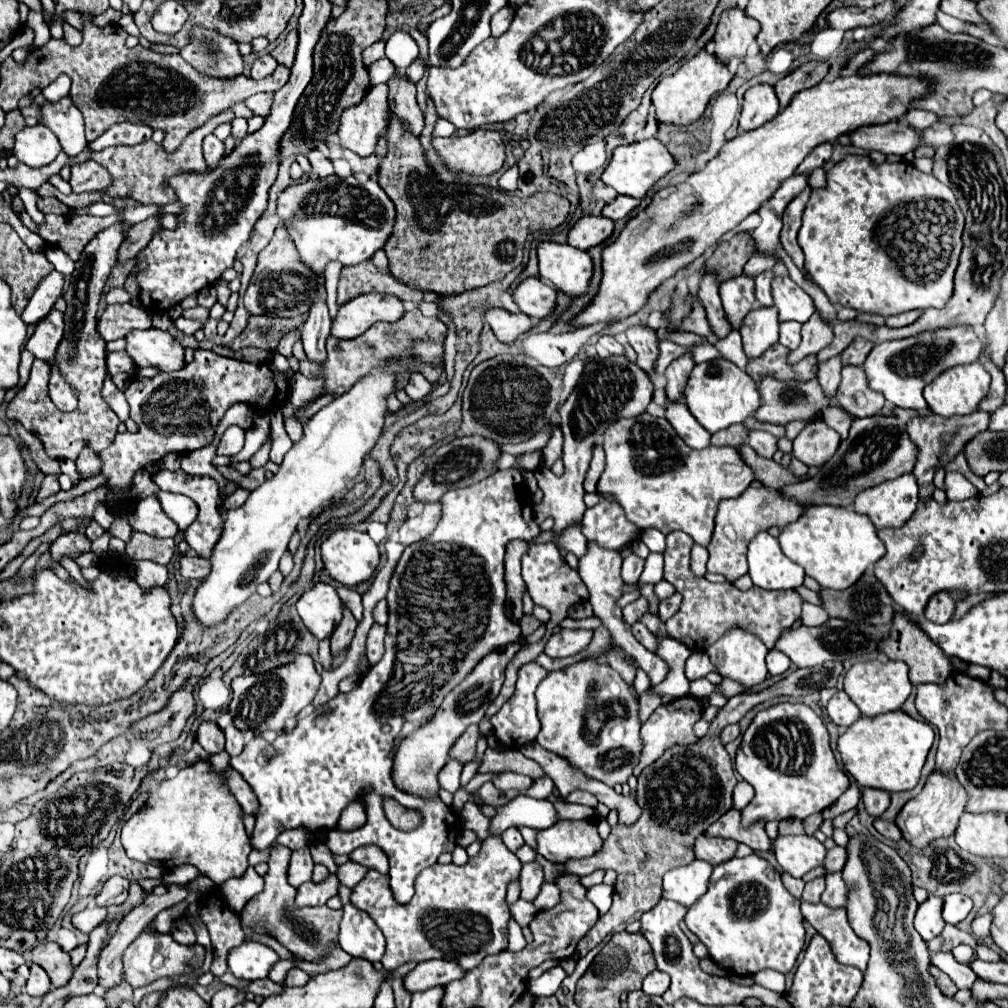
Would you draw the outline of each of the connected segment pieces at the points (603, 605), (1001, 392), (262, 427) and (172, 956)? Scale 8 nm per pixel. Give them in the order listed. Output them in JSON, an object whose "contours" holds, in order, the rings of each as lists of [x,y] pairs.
{"contours":[[[[589,544],[589,550],[587,554],[579,560],[579,576],[581,580],[585,582],[585,586],[589,588],[589,602],[593,606],[593,614],[611,630],[613,634],[613,642],[621,648],[627,650],[627,654],[631,654],[635,660],[637,660],[637,666],[643,668],[649,678],[651,678],[651,685],[657,686],[659,682],[665,680],[667,672],[669,672],[669,666],[653,652],[649,652],[645,646],[641,646],[633,634],[631,634],[631,628],[623,622],[623,616],[621,616],[621,606],[617,606],[617,600],[623,596],[623,580],[621,580],[621,554],[619,552],[611,552],[611,550],[605,550],[605,548],[599,548],[597,544]]],[[[985,352],[981,354],[979,362],[987,368],[987,372],[991,372],[991,390],[985,396],[985,400],[979,404],[979,410],[993,412],[995,408],[1001,408],[1005,404],[1005,378],[1003,378],[1003,372],[997,370],[997,366],[993,366],[989,362],[989,358],[985,356]]],[[[255,414],[253,418],[253,426],[247,430],[247,436],[245,436],[245,446],[239,454],[235,454],[231,460],[229,460],[229,466],[233,464],[239,464],[243,460],[249,460],[267,440],[269,436],[269,418],[261,418],[259,414]]],[[[145,928],[141,932],[141,936],[125,950],[123,956],[123,968],[125,968],[125,980],[133,986],[133,988],[141,988],[147,986],[159,978],[175,978],[175,976],[189,976],[193,974],[197,968],[201,968],[205,958],[205,950],[203,946],[183,946],[177,944],[171,934],[153,934],[149,928]]]]}

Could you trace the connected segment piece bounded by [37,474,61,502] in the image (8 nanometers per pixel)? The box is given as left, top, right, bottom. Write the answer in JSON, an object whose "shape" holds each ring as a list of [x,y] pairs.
{"shape":[[[45,476],[43,478],[43,482],[41,482],[41,488],[39,488],[39,494],[37,494],[37,502],[41,502],[41,500],[45,500],[45,498],[49,498],[49,496],[53,496],[53,494],[57,494],[61,488],[59,488],[59,482],[57,482],[57,476]]]}

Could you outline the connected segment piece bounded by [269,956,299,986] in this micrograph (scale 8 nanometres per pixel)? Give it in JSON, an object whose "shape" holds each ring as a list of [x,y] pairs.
{"shape":[[[293,956],[291,960],[279,960],[279,962],[273,966],[273,970],[269,972],[269,978],[271,978],[273,982],[277,982],[277,984],[281,984],[281,986],[283,986],[285,976],[287,976],[287,972],[295,966],[295,962],[299,962],[295,956]]]}

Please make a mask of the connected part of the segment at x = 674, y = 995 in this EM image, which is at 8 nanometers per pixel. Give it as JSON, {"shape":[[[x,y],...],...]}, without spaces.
{"shape":[[[661,900],[653,910],[645,912],[641,916],[641,932],[653,948],[657,968],[671,976],[671,986],[663,994],[663,1000],[667,1004],[673,1004],[679,998],[691,998],[691,1000],[695,1000],[699,1004],[705,1004],[705,1006],[729,1006],[729,1004],[743,1004],[747,998],[757,996],[767,1004],[767,992],[769,990],[765,990],[763,986],[741,986],[737,982],[731,982],[729,978],[719,978],[719,976],[705,974],[699,968],[699,958],[693,954],[691,942],[687,940],[687,936],[679,928],[679,922],[683,920],[685,912],[687,912],[685,906],[681,906],[673,900]]]}

